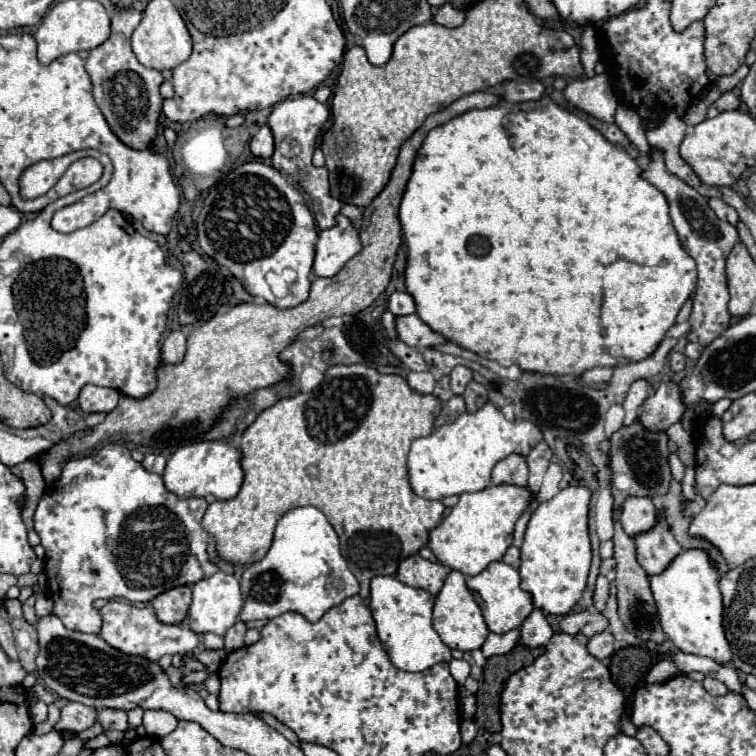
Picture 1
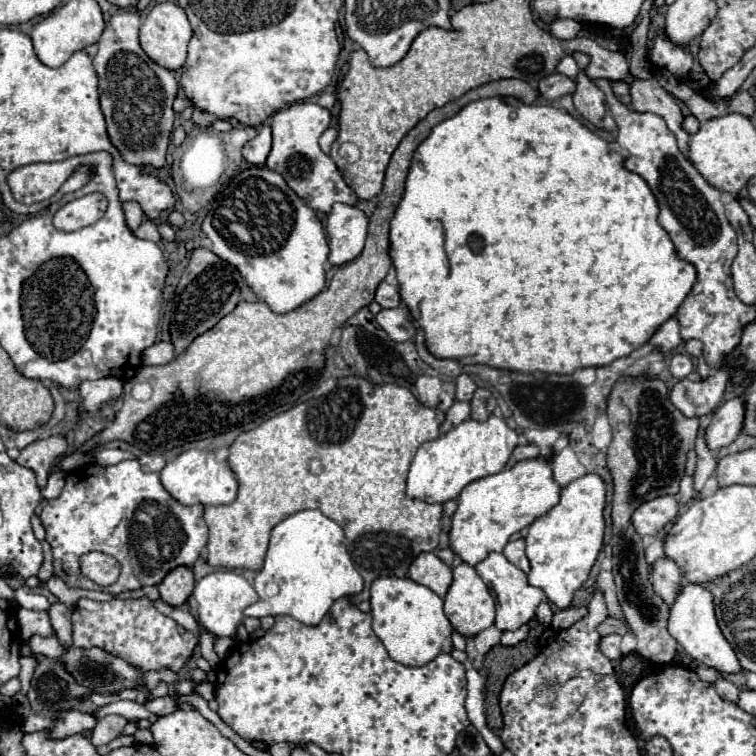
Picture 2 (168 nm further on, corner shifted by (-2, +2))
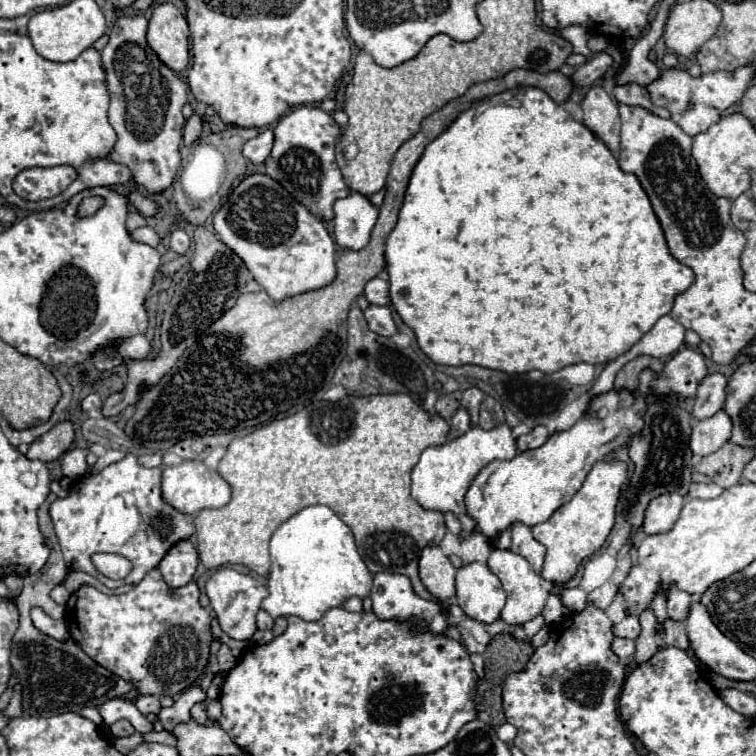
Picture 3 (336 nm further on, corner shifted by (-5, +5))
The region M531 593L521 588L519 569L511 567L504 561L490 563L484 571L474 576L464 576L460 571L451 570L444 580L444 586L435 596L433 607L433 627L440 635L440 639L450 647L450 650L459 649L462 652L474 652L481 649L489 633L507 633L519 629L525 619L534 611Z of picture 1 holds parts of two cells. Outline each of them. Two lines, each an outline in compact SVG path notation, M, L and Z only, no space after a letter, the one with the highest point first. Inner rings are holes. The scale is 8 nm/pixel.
M494 561L478 575L469 576L467 584L480 601L486 626L491 633L501 634L519 629L525 619L534 611L535 605L533 605L531 593L521 588L519 569L507 565L504 561Z
M451 570L446 576L442 590L435 596L433 627L450 650L474 652L476 649L481 649L491 631L486 626L478 597L468 587L467 578L462 572L456 570Z

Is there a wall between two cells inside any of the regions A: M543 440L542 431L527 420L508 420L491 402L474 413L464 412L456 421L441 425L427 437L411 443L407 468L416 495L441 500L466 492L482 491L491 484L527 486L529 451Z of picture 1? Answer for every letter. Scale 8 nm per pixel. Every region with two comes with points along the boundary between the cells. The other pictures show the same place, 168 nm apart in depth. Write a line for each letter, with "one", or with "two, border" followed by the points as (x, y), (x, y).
A: two, border (526, 456), (515, 452), (505, 456), (491, 471), (491, 483)

